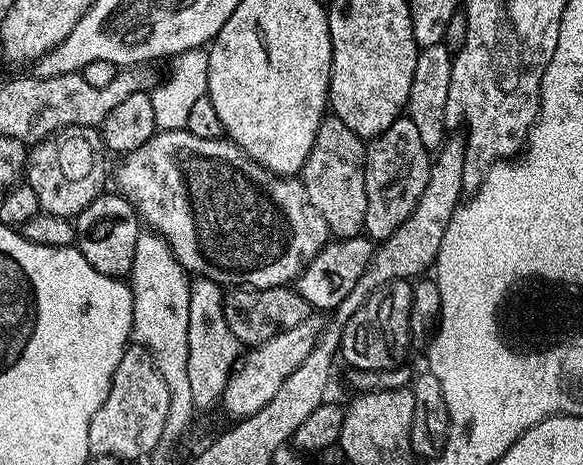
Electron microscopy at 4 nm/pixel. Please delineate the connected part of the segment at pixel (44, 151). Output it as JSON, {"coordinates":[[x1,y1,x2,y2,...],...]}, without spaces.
{"coordinates":[[96,127,63,128,32,145,27,156,27,183,35,190,41,211,75,218,87,210,87,206,106,191,105,156,107,149]]}

